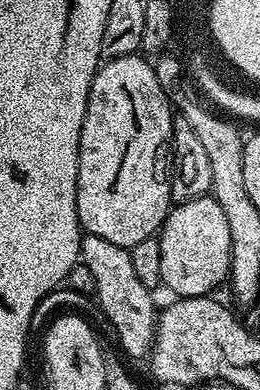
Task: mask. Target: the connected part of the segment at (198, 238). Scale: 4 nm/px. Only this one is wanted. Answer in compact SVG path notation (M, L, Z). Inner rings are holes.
M211 194L199 195L185 203L177 203L169 210L163 225L158 232L160 248L162 249L162 277L161 284L169 287L176 297L189 299L199 295L211 296L212 291L221 282L227 280L230 269L230 225L226 225L226 213L222 213L222 205L213 199Z

